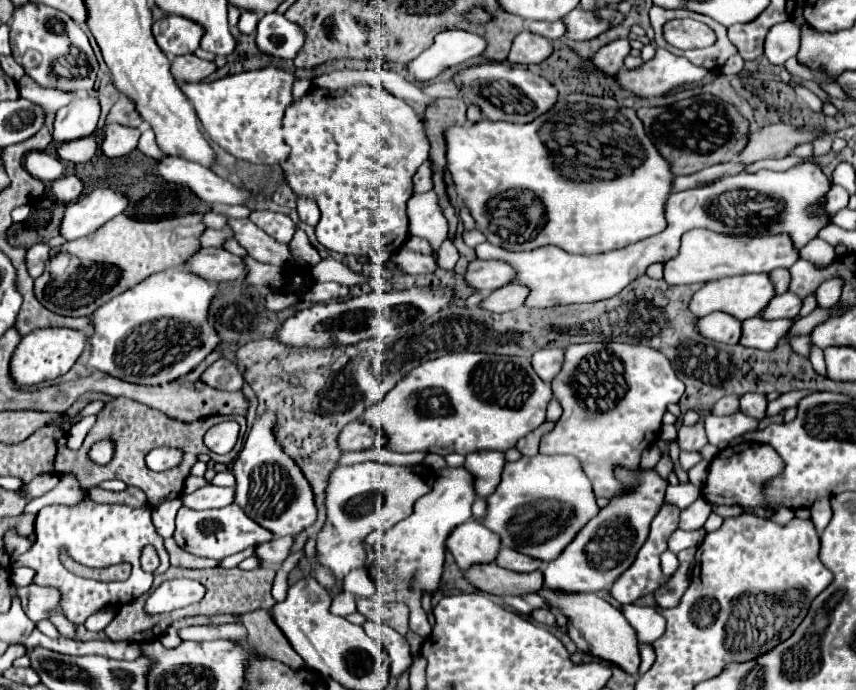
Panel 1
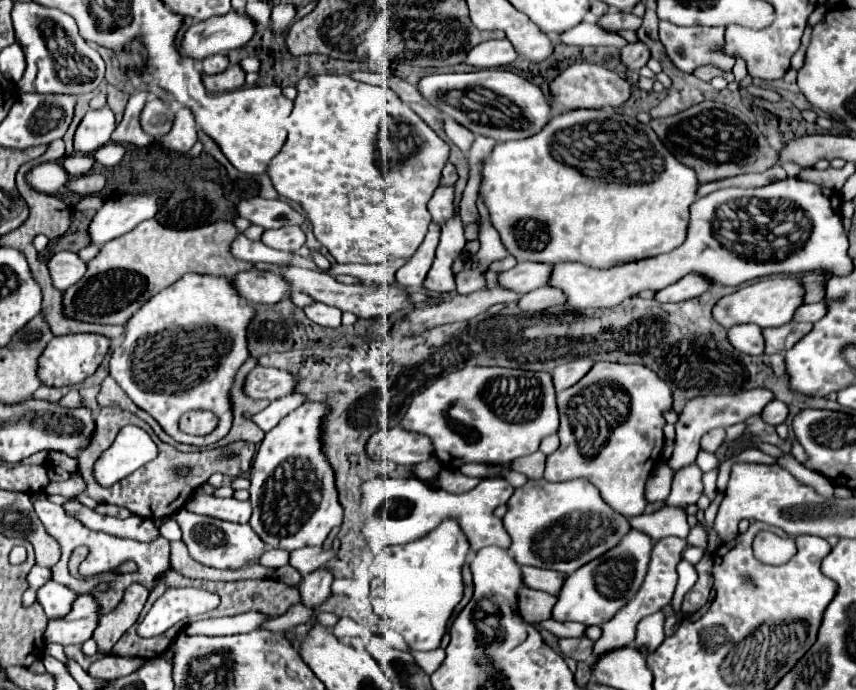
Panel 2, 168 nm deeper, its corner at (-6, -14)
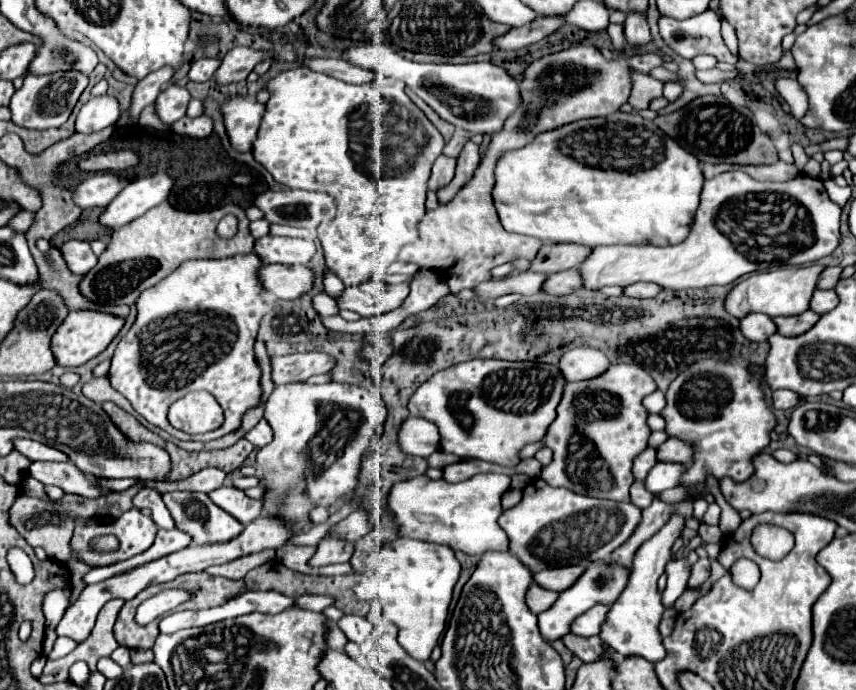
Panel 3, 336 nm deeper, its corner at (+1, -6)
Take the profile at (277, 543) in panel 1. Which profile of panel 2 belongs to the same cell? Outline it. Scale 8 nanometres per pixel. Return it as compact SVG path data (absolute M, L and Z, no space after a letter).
M314 546L314 548L300 548L290 554L290 566L294 566L300 574L308 574L324 566L328 560L336 556L336 550L330 548L326 550L324 546Z

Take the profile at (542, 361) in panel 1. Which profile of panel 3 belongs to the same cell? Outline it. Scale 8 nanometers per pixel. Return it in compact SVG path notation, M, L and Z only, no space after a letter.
M575 348L561 356L559 370L565 380L589 380L603 374L609 366L607 356L595 348Z

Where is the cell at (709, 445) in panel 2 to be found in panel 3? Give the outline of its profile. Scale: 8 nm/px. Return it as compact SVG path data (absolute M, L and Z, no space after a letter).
M673 436L667 438L667 442L663 442L657 450L657 458L659 460L671 460L671 462L691 462L695 448L691 448L691 444L683 444L683 440L675 440Z

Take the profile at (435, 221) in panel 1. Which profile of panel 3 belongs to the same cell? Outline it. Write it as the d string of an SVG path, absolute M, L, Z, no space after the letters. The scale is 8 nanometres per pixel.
M439 156L433 164L433 172L429 178L429 190L437 192L439 188L447 186L453 180L453 172L455 172L455 158Z

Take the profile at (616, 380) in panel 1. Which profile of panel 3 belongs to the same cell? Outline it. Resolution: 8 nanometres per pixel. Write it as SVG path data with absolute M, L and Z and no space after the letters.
M623 362L611 364L611 368L603 372L603 376L581 382L567 382L567 388L563 390L563 400L557 408L557 418L545 434L545 444L553 450L553 462L543 466L541 478L551 486L563 486L585 496L629 502L629 488L635 482L635 476L631 472L633 458L647 448L647 440L651 436L651 428L647 426L649 412L645 410L641 400L655 390L655 380L643 368Z

